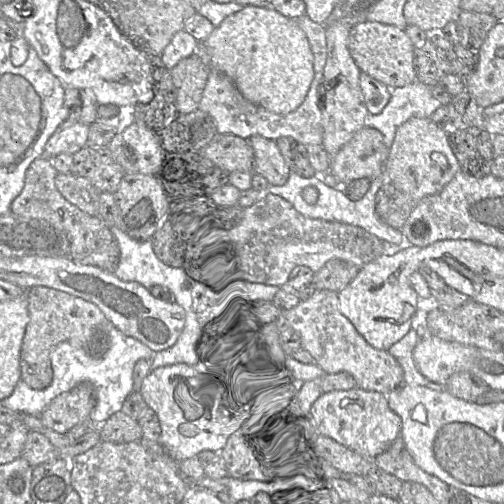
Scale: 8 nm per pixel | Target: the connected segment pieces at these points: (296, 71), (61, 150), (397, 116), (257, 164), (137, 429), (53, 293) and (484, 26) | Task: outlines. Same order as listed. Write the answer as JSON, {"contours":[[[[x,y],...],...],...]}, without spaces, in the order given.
{"contours":[[[[243,6],[238,12],[227,16],[203,42],[199,43],[205,47],[210,56],[210,72],[211,70],[221,72],[233,82],[246,100],[276,114],[288,114],[295,110],[303,102],[314,76],[313,54],[306,34],[299,27],[295,19],[290,19],[282,15],[270,6]]],[[[66,120],[47,141],[43,157],[53,158],[59,154],[77,153],[87,145],[89,126]]],[[[414,81],[391,89],[390,100],[381,113],[367,114],[364,127],[378,130],[389,149],[397,128],[411,118],[430,118],[441,105],[432,95],[432,86]]],[[[252,136],[248,142],[254,153],[253,172],[264,177],[271,186],[284,185],[290,171],[276,142],[262,136]]],[[[122,410],[111,415],[100,427],[101,441],[128,443],[142,438],[142,429],[136,419]]],[[[35,286],[25,291],[28,297],[29,322],[21,347],[20,379],[31,388],[41,390],[52,383],[54,372],[51,352],[58,344],[68,342],[74,348],[83,348],[89,356],[106,352],[105,347],[112,346],[115,339],[114,325],[93,303],[45,286]]],[[[461,10],[456,18],[459,44],[468,51],[478,53],[498,21],[491,13]]]]}

